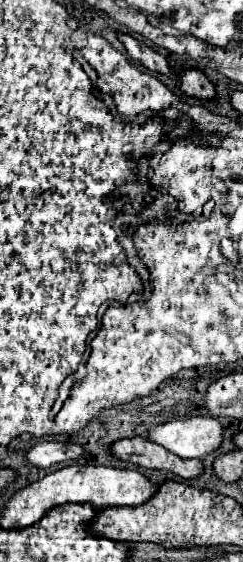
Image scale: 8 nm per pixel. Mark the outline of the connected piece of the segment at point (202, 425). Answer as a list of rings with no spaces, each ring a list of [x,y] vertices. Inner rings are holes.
[[[211,416],[173,420],[157,426],[149,438],[181,458],[203,458],[221,446],[223,424]]]

